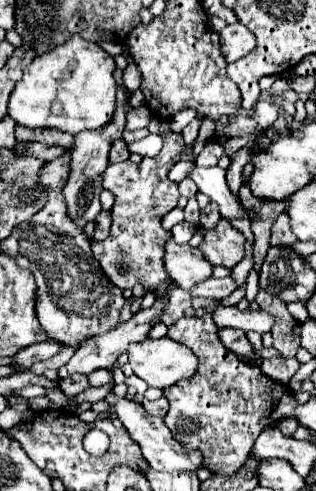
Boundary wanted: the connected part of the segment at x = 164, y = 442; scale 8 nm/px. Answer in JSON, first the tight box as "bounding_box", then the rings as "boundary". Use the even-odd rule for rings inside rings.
{"bounding_box":[106,393,202,473],"boundary":[[[110,393],[106,397],[106,401],[114,407],[114,413],[116,417],[122,421],[122,425],[128,429],[130,437],[140,445],[142,449],[142,455],[146,457],[146,461],[150,463],[152,469],[158,469],[158,471],[184,471],[184,473],[196,473],[200,467],[202,467],[202,453],[200,449],[186,449],[186,445],[182,445],[172,433],[170,429],[166,427],[164,419],[162,417],[154,417],[154,415],[148,415],[146,409],[140,405],[140,403],[134,403],[130,399],[122,399],[122,397],[116,397],[114,393]]]}

